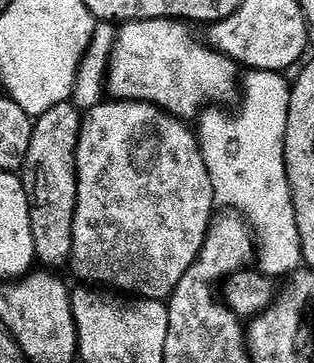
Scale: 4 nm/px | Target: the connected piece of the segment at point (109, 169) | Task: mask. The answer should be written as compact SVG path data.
M112 99L110 102L104 102L90 109L84 115L75 161L77 162L77 210L73 218L73 254L70 258L70 271L75 271L83 279L80 281L91 286L118 290L120 293L144 300L166 301L173 294L177 282L185 278L189 266L193 266L193 262L198 258L201 246L207 237L207 231L211 229L213 213L217 208L213 182L209 178L209 170L205 166L205 158L199 148L199 138L193 131L192 125L169 115L155 104Z

